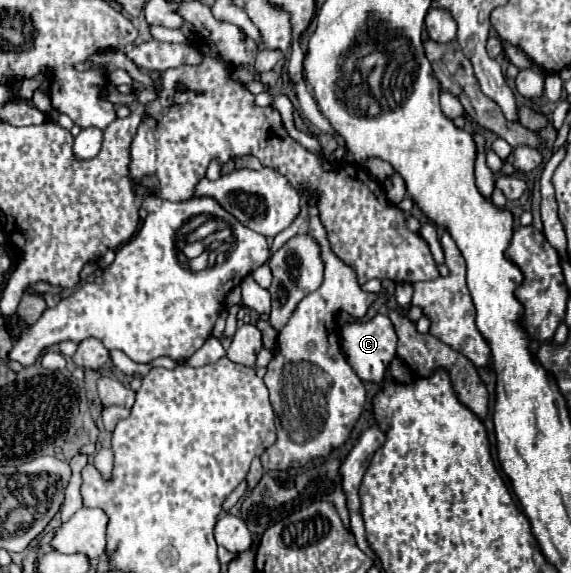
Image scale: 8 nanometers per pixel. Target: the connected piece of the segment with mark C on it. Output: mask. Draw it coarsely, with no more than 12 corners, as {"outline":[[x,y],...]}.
{"outline":[[386,314],[342,330],[342,352],[362,382],[382,384],[396,356]]}

